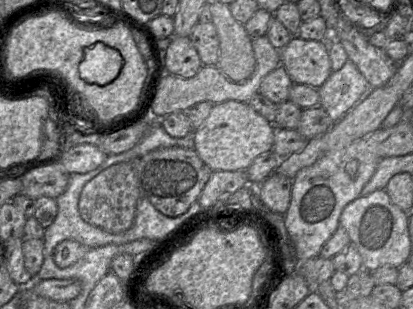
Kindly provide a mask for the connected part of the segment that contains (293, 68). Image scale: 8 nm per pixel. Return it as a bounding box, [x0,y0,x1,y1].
[281,36,332,88]

